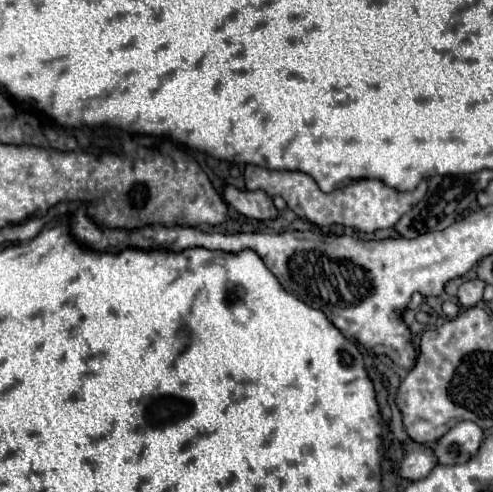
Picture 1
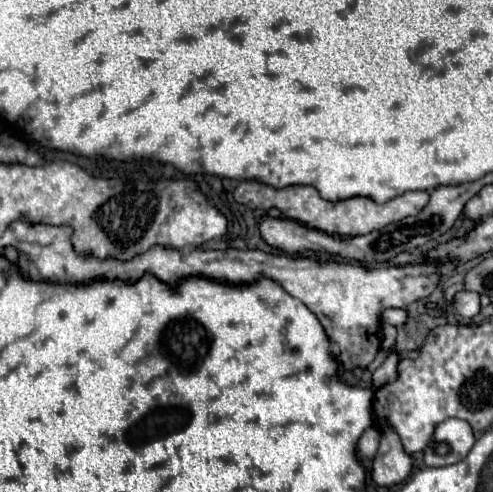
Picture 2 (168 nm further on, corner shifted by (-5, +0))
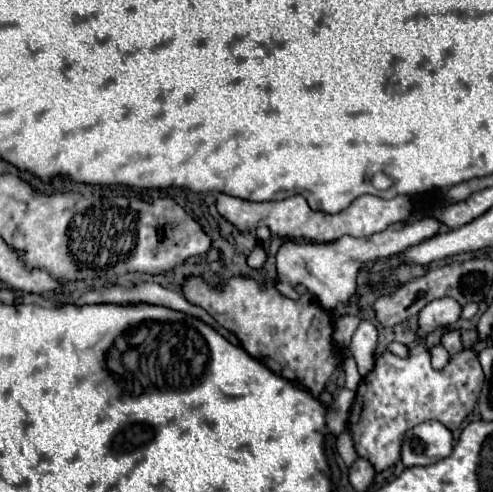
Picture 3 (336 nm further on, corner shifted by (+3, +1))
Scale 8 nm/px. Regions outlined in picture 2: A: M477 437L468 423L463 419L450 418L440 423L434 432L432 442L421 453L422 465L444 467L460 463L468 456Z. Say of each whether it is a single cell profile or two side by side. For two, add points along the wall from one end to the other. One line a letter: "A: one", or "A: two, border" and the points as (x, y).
A: one

